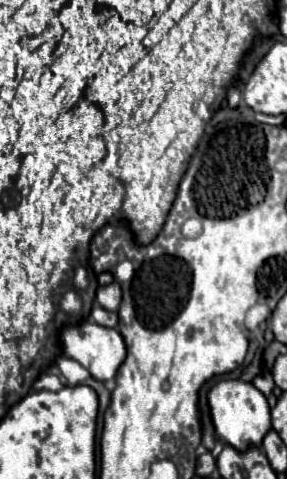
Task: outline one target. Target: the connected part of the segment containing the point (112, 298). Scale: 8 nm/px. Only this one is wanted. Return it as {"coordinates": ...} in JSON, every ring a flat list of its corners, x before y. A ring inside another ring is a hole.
{"coordinates":[[112,282,108,286,98,288,98,302,100,302,102,308,106,308,106,310,118,310,120,300,122,300,122,290,120,290,118,282]]}

